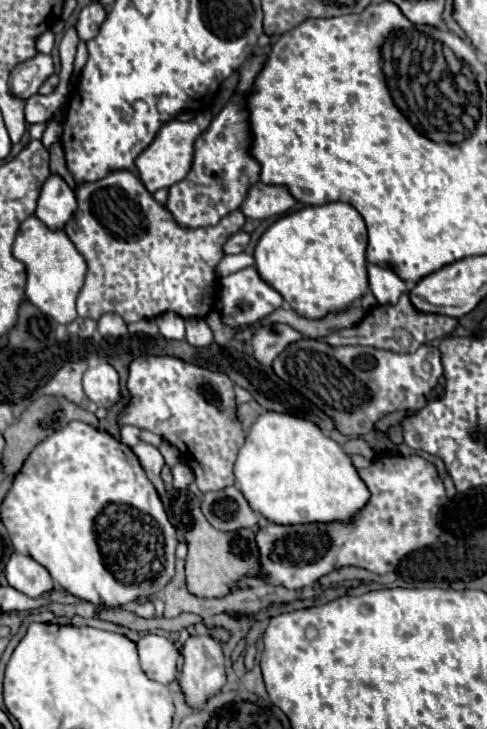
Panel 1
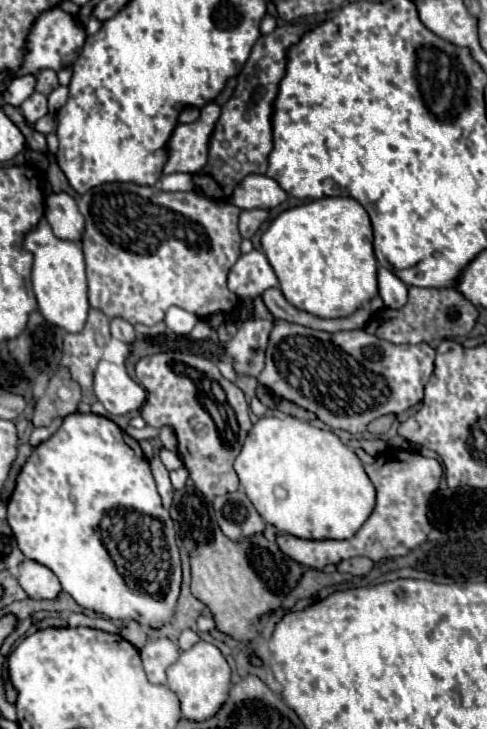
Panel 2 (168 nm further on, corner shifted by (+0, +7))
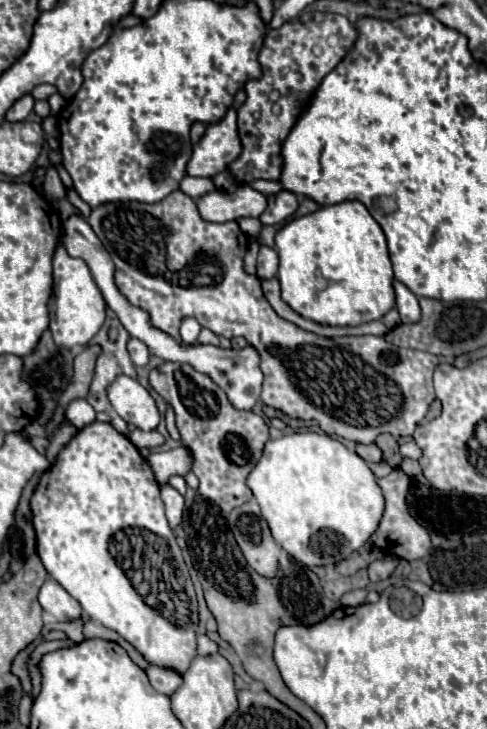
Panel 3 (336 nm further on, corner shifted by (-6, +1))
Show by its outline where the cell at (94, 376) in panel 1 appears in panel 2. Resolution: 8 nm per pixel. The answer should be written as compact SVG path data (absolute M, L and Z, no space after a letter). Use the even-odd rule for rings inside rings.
M100 361L94 371L94 393L112 415L140 409L146 401L146 391L128 377L126 367L108 361Z

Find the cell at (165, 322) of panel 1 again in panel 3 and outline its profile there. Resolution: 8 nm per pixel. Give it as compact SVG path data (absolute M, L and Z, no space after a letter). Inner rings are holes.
M192 317L184 319L182 325L180 325L180 337L182 337L182 341L184 341L184 343L194 343L194 341L198 339L200 329L202 329L202 327L200 327L200 323L198 323L196 319L192 319Z

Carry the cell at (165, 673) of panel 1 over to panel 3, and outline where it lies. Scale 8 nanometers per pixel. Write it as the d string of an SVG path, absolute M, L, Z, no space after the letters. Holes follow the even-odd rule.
M150 665L146 669L146 675L150 679L150 685L162 695L172 695L182 683L182 677L176 671L162 669L162 667L156 667L156 665Z

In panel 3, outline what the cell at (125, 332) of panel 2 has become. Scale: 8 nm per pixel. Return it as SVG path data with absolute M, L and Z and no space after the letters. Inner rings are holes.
M130 339L130 343L128 343L128 353L130 353L134 365L138 365L138 367L148 365L148 361L150 361L148 347L146 347L144 343L140 343L138 339Z

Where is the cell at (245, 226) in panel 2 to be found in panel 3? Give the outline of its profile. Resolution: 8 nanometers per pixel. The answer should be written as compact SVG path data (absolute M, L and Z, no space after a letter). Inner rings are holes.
M278 191L268 199L268 209L260 215L264 225L274 225L290 217L298 209L298 197L292 191Z

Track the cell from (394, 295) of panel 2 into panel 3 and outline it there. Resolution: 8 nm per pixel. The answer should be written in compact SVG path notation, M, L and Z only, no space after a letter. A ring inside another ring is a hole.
M394 281L394 289L396 289L396 309L400 313L402 323L418 323L420 321L418 297L400 281Z

